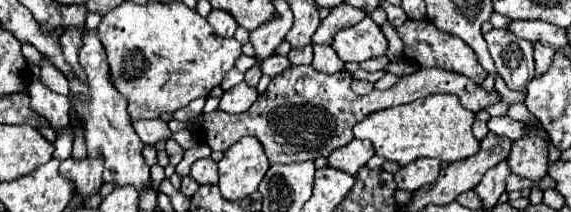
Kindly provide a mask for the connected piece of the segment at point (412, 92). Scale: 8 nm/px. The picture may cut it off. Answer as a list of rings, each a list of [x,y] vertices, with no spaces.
[[[307,65],[289,67],[271,79],[267,91],[257,97],[249,111],[229,115],[217,109],[209,113],[207,123],[203,125],[205,143],[213,151],[227,151],[231,145],[235,145],[235,141],[251,135],[257,137],[265,147],[269,163],[295,163],[307,159],[315,161],[317,157],[327,157],[331,151],[353,141],[353,127],[367,115],[381,109],[405,105],[433,93],[453,93],[461,99],[463,107],[473,113],[499,101],[497,93],[487,93],[481,85],[475,85],[467,77],[443,69],[419,69],[413,75],[401,77],[391,89],[371,91],[363,97],[351,91],[351,81],[353,77],[347,71],[325,75]]]

